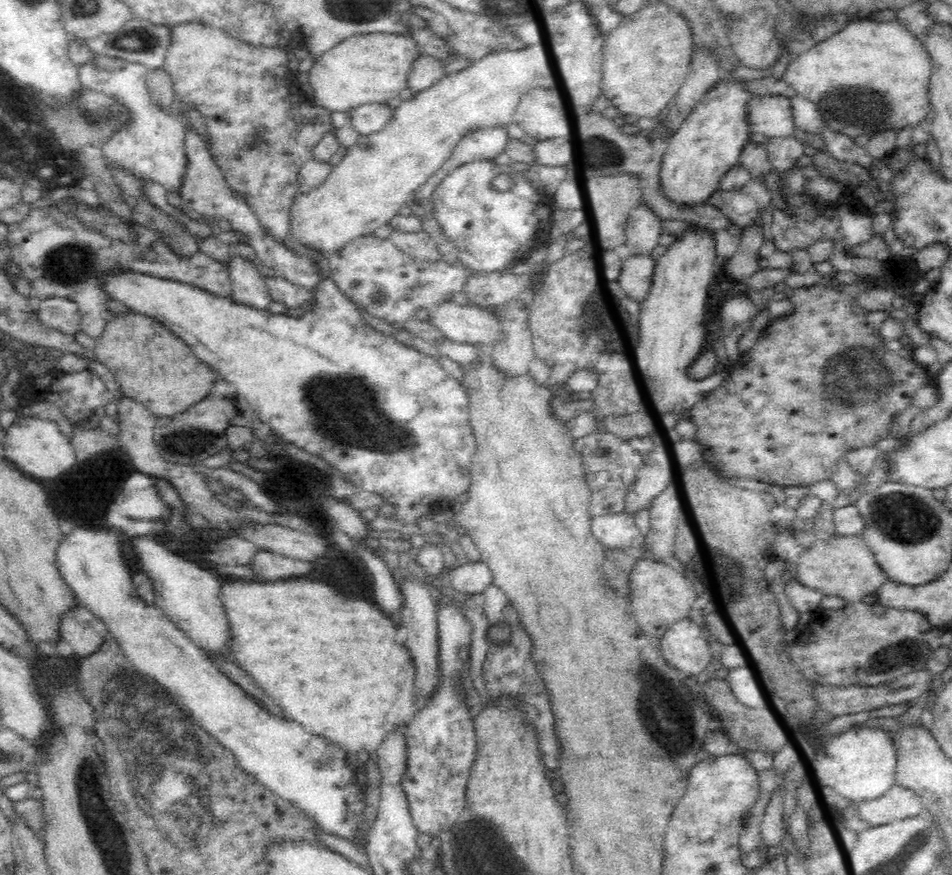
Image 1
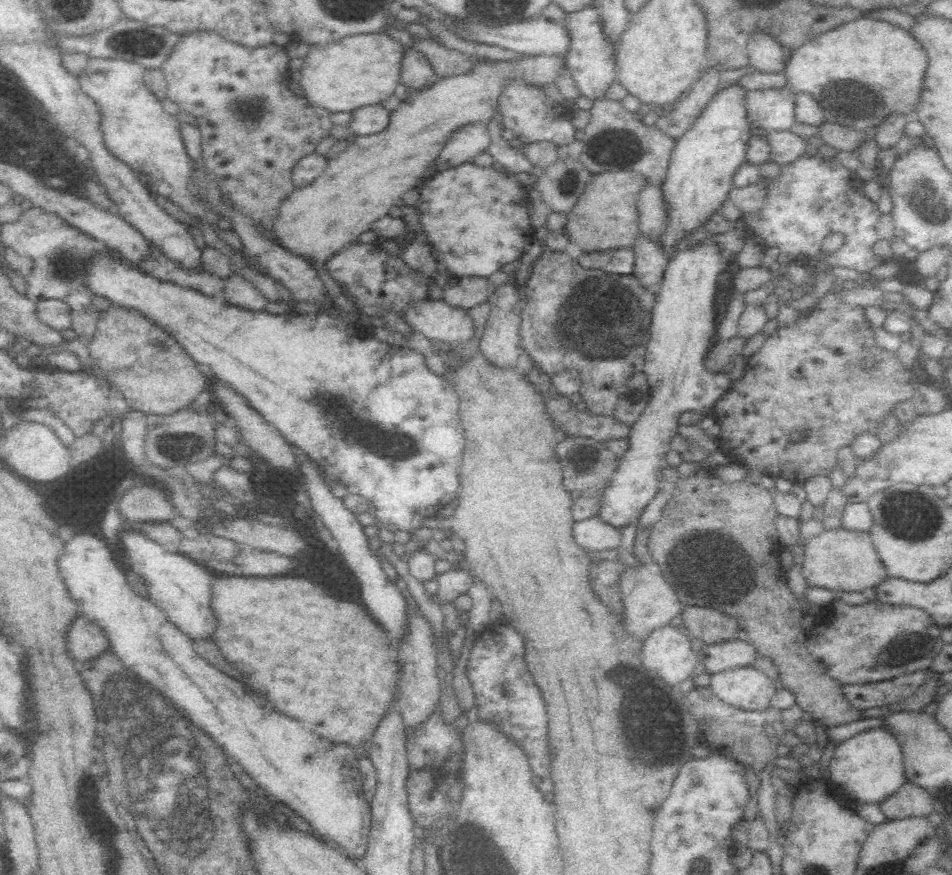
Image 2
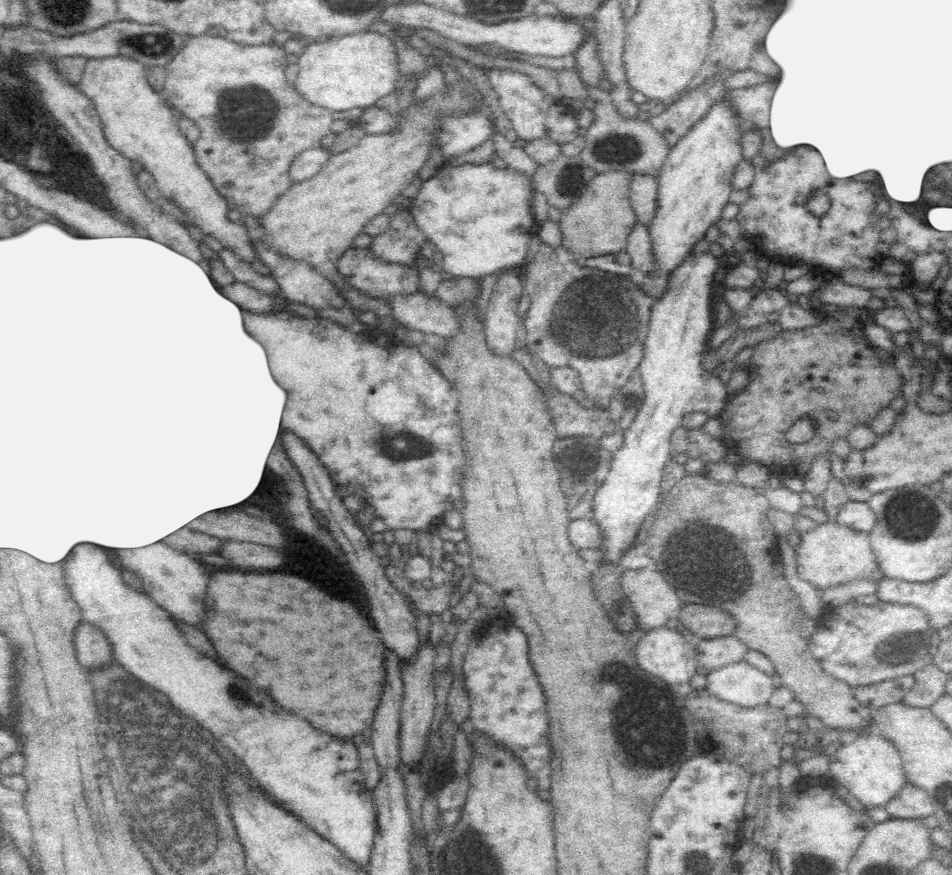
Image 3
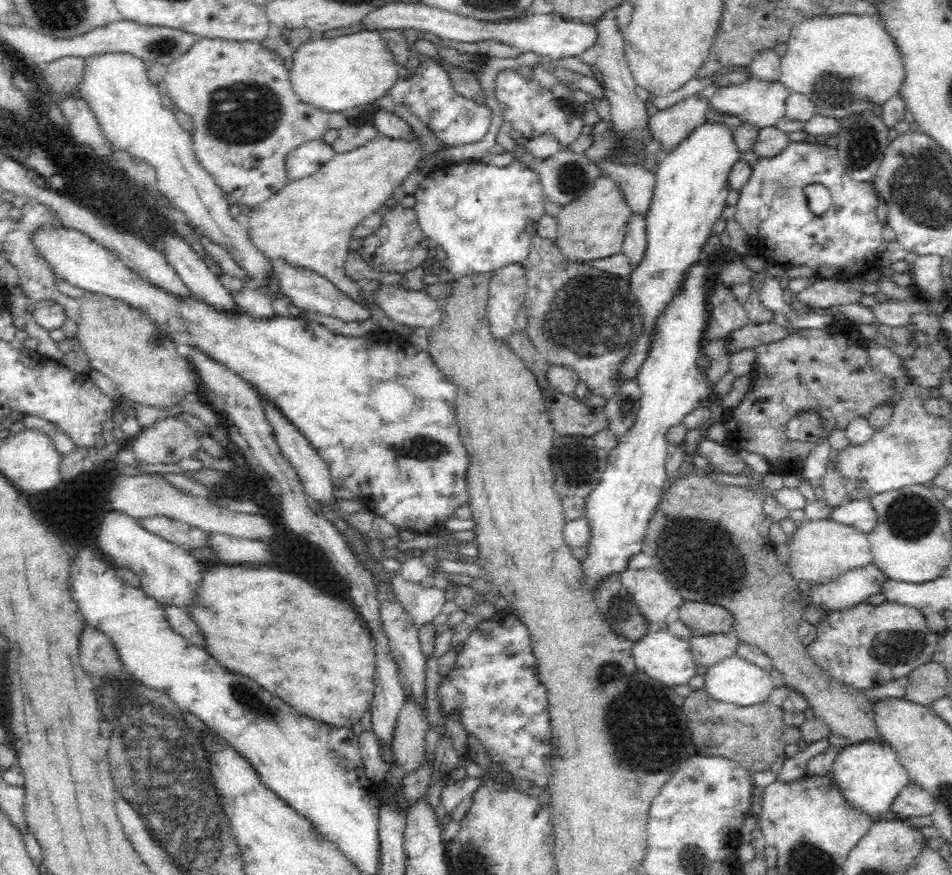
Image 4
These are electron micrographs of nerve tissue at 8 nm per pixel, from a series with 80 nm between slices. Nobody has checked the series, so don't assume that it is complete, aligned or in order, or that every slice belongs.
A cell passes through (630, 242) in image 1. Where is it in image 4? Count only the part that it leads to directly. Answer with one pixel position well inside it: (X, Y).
(635, 181)

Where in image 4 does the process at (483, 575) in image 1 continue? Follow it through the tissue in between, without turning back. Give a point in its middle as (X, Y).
(424, 604)

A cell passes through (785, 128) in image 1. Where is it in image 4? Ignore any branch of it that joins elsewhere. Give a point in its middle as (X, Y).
(760, 103)

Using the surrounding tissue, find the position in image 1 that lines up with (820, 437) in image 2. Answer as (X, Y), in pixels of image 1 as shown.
(811, 440)

